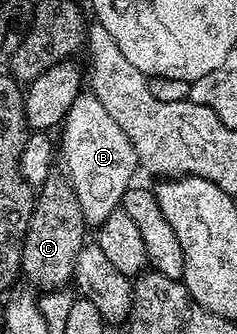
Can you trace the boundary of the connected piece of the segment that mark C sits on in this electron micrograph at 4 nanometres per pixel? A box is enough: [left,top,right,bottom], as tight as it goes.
[20,173,86,292]

